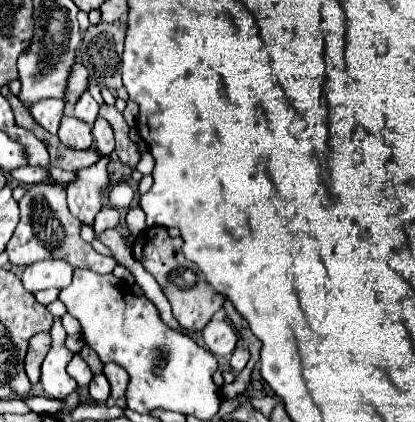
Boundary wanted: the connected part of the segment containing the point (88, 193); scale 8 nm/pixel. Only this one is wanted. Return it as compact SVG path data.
M102 156L94 166L78 170L78 180L68 184L68 208L86 224L92 224L92 214L98 214L102 208L104 190L108 186L106 164L109 161L109 157Z

